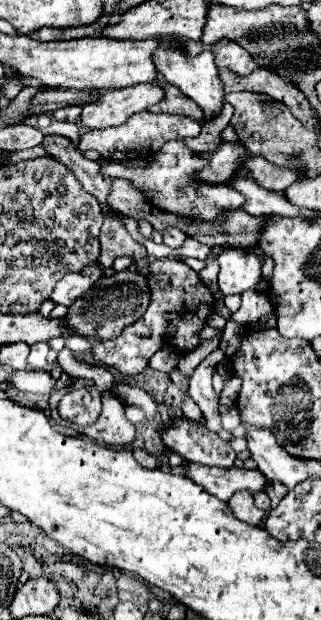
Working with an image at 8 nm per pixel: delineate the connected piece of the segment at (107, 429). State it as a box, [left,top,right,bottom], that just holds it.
[93,392,135,446]

